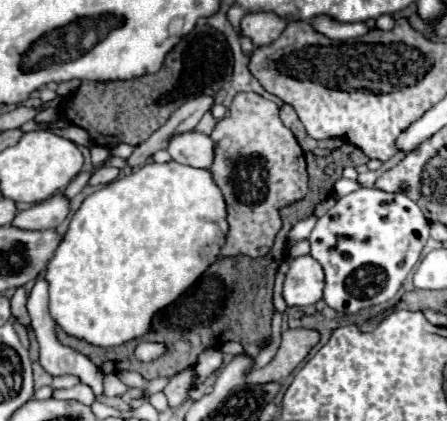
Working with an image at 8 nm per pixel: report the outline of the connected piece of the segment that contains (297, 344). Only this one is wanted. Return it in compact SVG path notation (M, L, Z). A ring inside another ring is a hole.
M296 328L282 332L282 344L276 352L276 356L260 370L252 370L246 376L248 384L268 384L268 382L280 382L286 378L310 352L310 348L318 342L316 330Z

